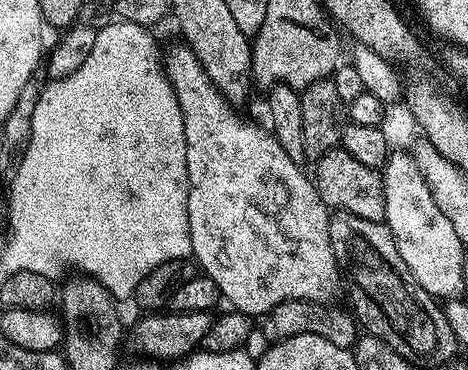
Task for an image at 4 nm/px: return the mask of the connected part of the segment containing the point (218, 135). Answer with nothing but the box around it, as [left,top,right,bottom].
[164,46,342,317]

